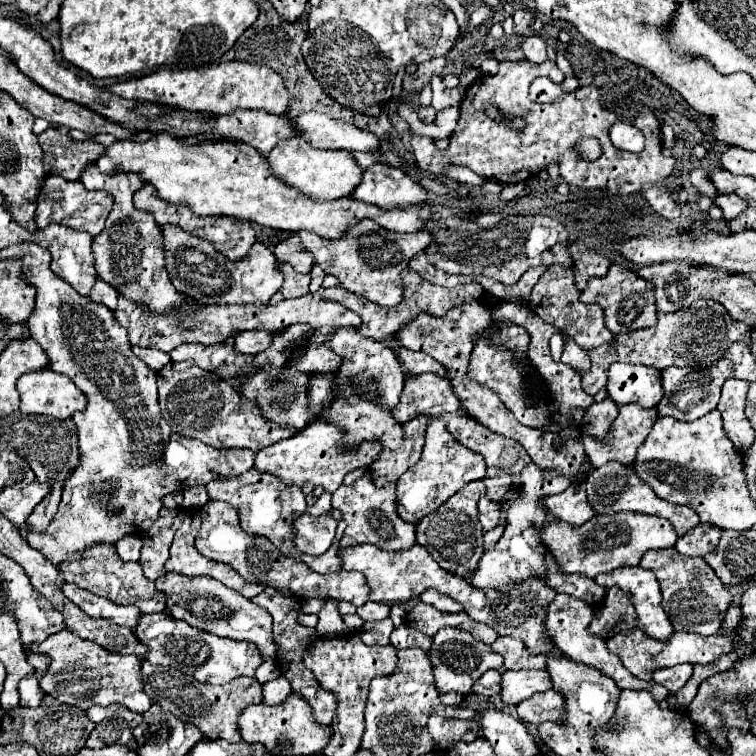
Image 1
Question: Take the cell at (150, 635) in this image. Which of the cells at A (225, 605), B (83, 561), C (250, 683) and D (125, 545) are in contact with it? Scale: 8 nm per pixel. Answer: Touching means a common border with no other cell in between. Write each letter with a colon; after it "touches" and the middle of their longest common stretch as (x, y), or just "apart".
A: touches (216, 634)
B: touches (154, 612)
C: touches (192, 676)
D: apart

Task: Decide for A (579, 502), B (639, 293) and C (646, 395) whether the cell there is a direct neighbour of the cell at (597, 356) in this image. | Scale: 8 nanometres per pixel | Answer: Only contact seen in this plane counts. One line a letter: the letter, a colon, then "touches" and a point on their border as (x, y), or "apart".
A: apart
B: touches (639, 329)
C: touches (630, 363)

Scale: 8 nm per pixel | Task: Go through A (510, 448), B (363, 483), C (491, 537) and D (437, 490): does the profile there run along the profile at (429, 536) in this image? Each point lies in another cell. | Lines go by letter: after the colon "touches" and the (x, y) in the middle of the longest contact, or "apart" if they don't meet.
A: touches (485, 486)
B: touches (415, 533)
C: touches (482, 542)
D: touches (447, 498)

